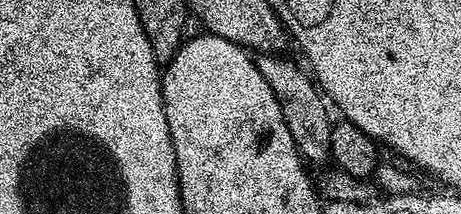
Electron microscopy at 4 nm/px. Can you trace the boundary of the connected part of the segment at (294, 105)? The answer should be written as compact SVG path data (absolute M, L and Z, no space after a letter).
M260 54L255 57L255 62L262 78L266 78L270 90L274 90L278 106L282 106L282 118L286 120L286 127L290 129L290 138L294 138L301 156L311 165L312 163L327 165L332 155L330 130L334 123L333 117L328 117L329 105L315 79L303 67L300 69L294 61L287 60L286 57L284 54Z

